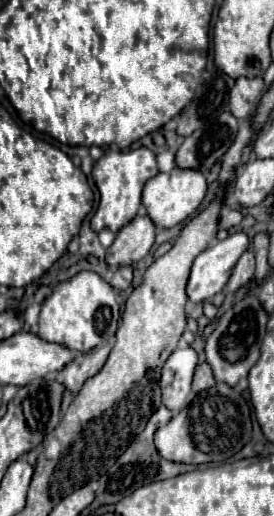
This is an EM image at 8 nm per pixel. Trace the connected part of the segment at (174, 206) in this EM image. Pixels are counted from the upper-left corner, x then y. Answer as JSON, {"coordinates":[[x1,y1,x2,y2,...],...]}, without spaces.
{"coordinates":[[175,167,173,171,159,173,151,181,147,181,147,185,143,187,143,207,149,215,149,219,155,223,155,227,169,229,193,215,193,211,201,205,205,191,207,191,207,183,205,183,203,173,195,173,193,169]]}

